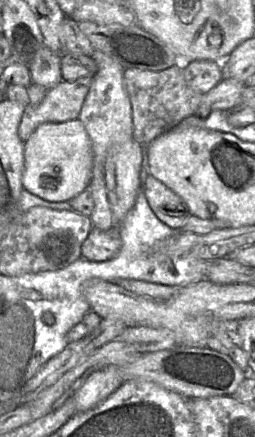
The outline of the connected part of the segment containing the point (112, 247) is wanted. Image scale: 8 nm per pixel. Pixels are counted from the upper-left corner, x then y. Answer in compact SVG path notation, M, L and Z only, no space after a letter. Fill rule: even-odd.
M93 227L81 245L81 255L89 261L103 262L115 257L121 245L122 239L118 227L108 230Z

